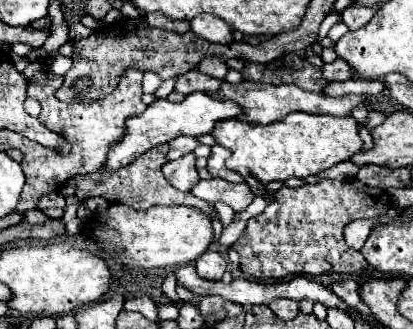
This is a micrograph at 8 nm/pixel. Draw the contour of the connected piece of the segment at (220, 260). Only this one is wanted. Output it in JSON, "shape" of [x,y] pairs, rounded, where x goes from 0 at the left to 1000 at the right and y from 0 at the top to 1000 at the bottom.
{"shape":[[[499,763],[484,775],[484,787],[475,793],[475,824],[484,842],[508,848],[508,854],[528,854],[538,848],[542,824],[547,824],[547,787],[528,769],[528,763]]]}

